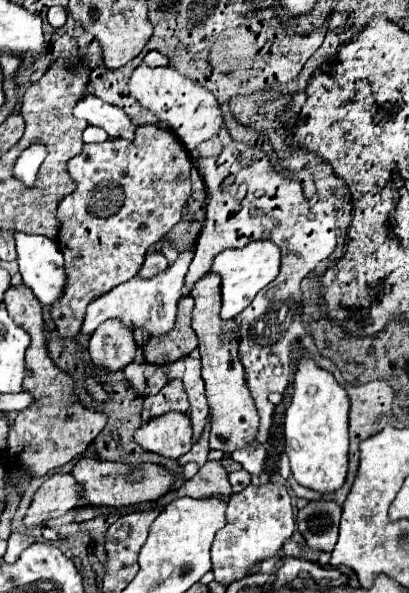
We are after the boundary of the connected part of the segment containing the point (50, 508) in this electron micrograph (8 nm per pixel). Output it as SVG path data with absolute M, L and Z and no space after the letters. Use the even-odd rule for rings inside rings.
M55 473L35 491L23 517L25 527L35 527L65 515L79 505L79 489L69 473Z

